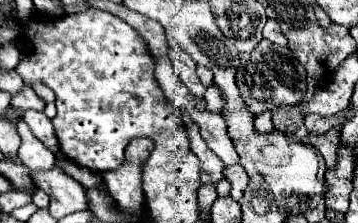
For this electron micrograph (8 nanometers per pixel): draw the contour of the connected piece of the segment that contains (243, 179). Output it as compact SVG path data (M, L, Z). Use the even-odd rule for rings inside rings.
M241 164L225 166L223 176L225 176L225 180L229 180L229 184L231 184L231 196L233 196L235 200L239 200L239 198L243 196L245 186L247 186L247 174L245 174L245 170L241 168Z

